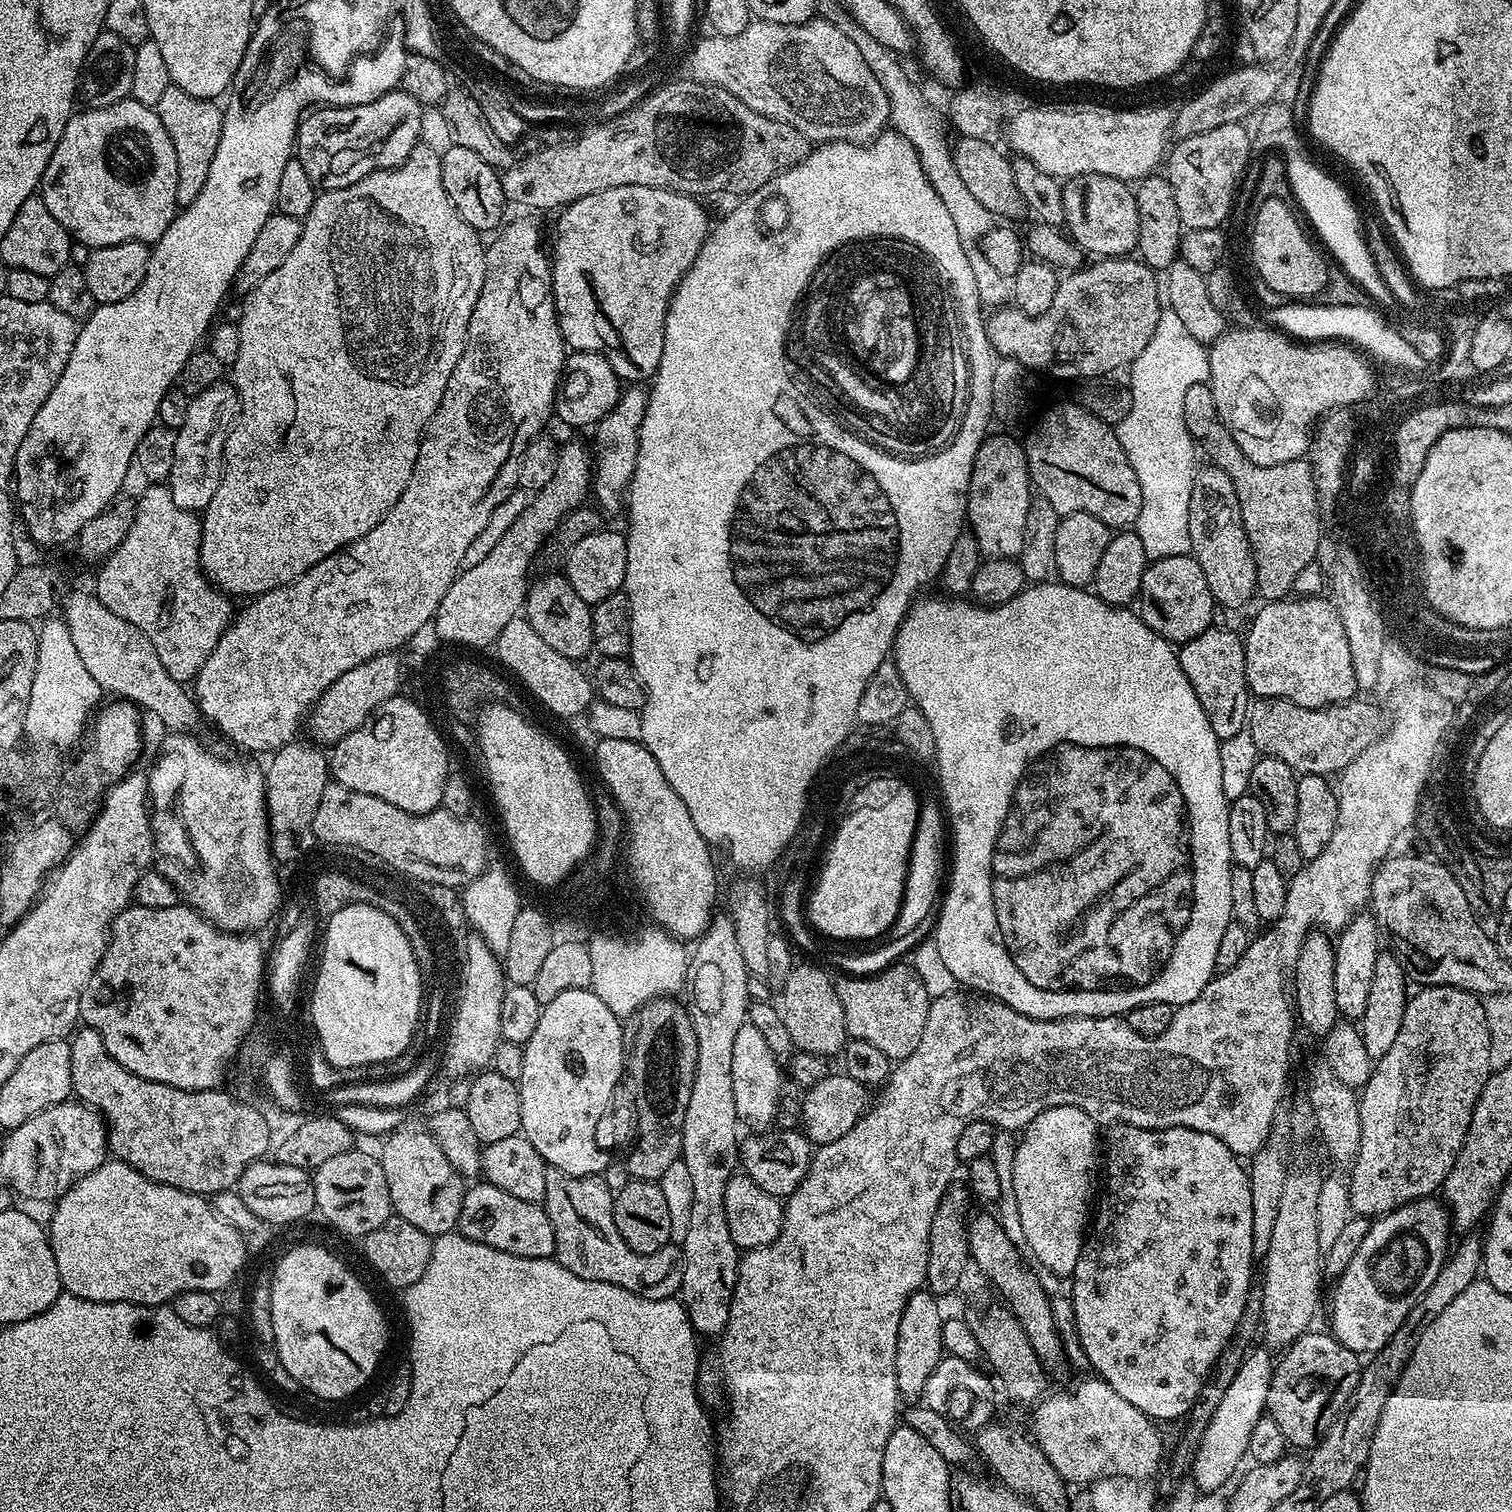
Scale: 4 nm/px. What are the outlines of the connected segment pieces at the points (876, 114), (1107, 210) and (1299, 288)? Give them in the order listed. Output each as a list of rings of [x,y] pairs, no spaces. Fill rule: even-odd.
[[[813,18],[804,24],[779,24],[753,19],[743,35],[735,40],[708,40],[696,53],[696,61],[690,65],[690,76],[702,84],[714,84],[717,88],[734,94],[750,110],[766,114],[775,120],[794,126],[812,142],[845,140],[851,144],[870,144],[889,127],[892,119],[890,102],[882,82],[874,78],[870,66],[858,54],[858,46],[838,30],[830,21]]]
[[[1102,174],[1069,176],[1063,181],[1061,192],[1067,235],[1085,253],[1093,252],[1096,258],[1124,258],[1137,251],[1136,193],[1125,181]]]
[[[1268,200],[1255,209],[1256,221],[1252,224],[1250,260],[1252,264],[1256,263],[1254,266],[1256,275],[1265,280],[1271,291],[1273,288],[1274,291],[1281,292],[1286,296],[1284,298],[1316,298],[1328,285],[1330,264],[1325,253],[1314,243],[1313,237],[1311,235],[1308,237],[1304,233],[1305,225],[1303,223],[1300,225],[1296,221],[1297,213],[1295,211],[1292,213],[1287,206],[1283,200]]]

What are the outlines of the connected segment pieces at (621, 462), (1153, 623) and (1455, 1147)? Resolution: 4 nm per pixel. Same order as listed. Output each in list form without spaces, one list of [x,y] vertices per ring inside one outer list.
[[[628,386],[621,391],[618,402],[595,425],[596,448],[594,444],[594,475],[592,477],[592,492],[595,503],[605,513],[616,512],[625,507],[626,493],[632,483],[632,475],[636,469],[638,458],[638,442],[642,418],[646,414],[648,392],[640,386]]]
[[[1190,554],[1151,561],[1142,574],[1142,582],[1144,586],[1138,597],[1138,614],[1163,640],[1179,646],[1213,627],[1214,601],[1210,586],[1206,586],[1206,574],[1202,574],[1202,566],[1198,566]]]
[[[1421,987],[1416,997],[1414,995],[1407,1001],[1405,1013],[1402,1014],[1402,1026],[1399,1027],[1398,1038],[1387,1050],[1384,1057],[1375,1061],[1369,1080],[1365,1082],[1362,1091],[1358,1096],[1360,1106],[1360,1129],[1362,1130],[1362,1142],[1356,1155],[1356,1163],[1351,1165],[1352,1177],[1347,1177],[1346,1183],[1349,1192],[1349,1206],[1351,1211],[1358,1216],[1375,1218],[1385,1216],[1395,1208],[1401,1208],[1403,1204],[1413,1204],[1415,1200],[1422,1200],[1439,1193],[1444,1186],[1444,1180],[1450,1174],[1458,1154],[1462,1150],[1464,1140],[1468,1136],[1470,1118],[1474,1114],[1474,1106],[1486,1086],[1489,1076],[1492,1075],[1490,1060],[1488,1059],[1488,1035],[1491,1029],[1484,1023],[1487,1018],[1485,1012],[1480,1010],[1480,1002],[1473,993],[1461,988],[1429,988]]]

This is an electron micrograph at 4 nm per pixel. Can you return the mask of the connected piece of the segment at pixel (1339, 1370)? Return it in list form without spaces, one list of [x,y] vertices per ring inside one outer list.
[[[1309,1330],[1304,1332],[1300,1337],[1294,1341],[1291,1346],[1286,1349],[1283,1349],[1282,1355],[1284,1356],[1281,1360],[1277,1359],[1275,1361],[1274,1367],[1272,1369],[1272,1377],[1270,1378],[1269,1394],[1268,1394],[1268,1403],[1267,1403],[1267,1415],[1270,1415],[1274,1418],[1274,1422],[1278,1422],[1279,1428],[1282,1430],[1285,1441],[1289,1445],[1292,1444],[1296,1448],[1305,1448],[1305,1450],[1311,1450],[1324,1439],[1325,1434],[1330,1430],[1330,1426],[1334,1423],[1335,1420],[1340,1419],[1345,1408],[1349,1407],[1352,1395],[1354,1390],[1358,1386],[1360,1381],[1360,1370],[1362,1367],[1362,1360],[1357,1353],[1352,1352],[1348,1347],[1346,1347],[1342,1342],[1338,1342],[1336,1337],[1329,1334],[1327,1331],[1316,1332],[1317,1330]]]

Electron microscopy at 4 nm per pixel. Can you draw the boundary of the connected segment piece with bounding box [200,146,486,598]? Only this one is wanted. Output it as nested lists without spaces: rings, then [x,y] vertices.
[[[418,146],[414,149],[398,167],[378,170],[374,174],[354,182],[354,186],[346,186],[329,192],[321,191],[316,197],[310,214],[303,217],[304,229],[298,238],[298,246],[294,246],[294,250],[290,250],[286,262],[282,262],[282,266],[278,266],[278,270],[274,270],[274,274],[266,274],[266,278],[262,278],[262,282],[258,282],[258,286],[254,286],[254,290],[243,297],[244,309],[240,312],[240,320],[238,319],[240,331],[238,354],[236,360],[230,365],[230,376],[232,372],[233,378],[231,377],[231,379],[234,381],[236,393],[240,395],[240,411],[232,427],[229,428],[228,437],[224,443],[224,473],[218,482],[218,490],[214,490],[214,498],[210,498],[208,507],[204,509],[200,521],[200,566],[203,568],[205,576],[229,597],[248,596],[244,598],[255,598],[261,592],[269,592],[275,588],[286,586],[302,574],[306,574],[306,570],[318,566],[318,562],[322,562],[328,556],[333,556],[335,552],[339,552],[348,544],[353,544],[355,540],[366,535],[371,528],[378,526],[378,522],[390,510],[390,506],[394,506],[394,502],[398,502],[402,490],[406,490],[406,482],[410,482],[410,474],[414,474],[414,462],[418,458],[420,439],[424,436],[424,427],[430,422],[434,410],[438,410],[438,406],[442,402],[442,394],[446,394],[446,386],[464,353],[464,344],[468,340],[470,314],[474,314],[484,281],[484,249],[486,247],[481,233],[470,227],[462,218],[462,214],[458,214],[454,202],[450,202],[450,198],[446,194],[446,186],[442,186],[441,153],[435,152],[432,148],[424,147]]]

